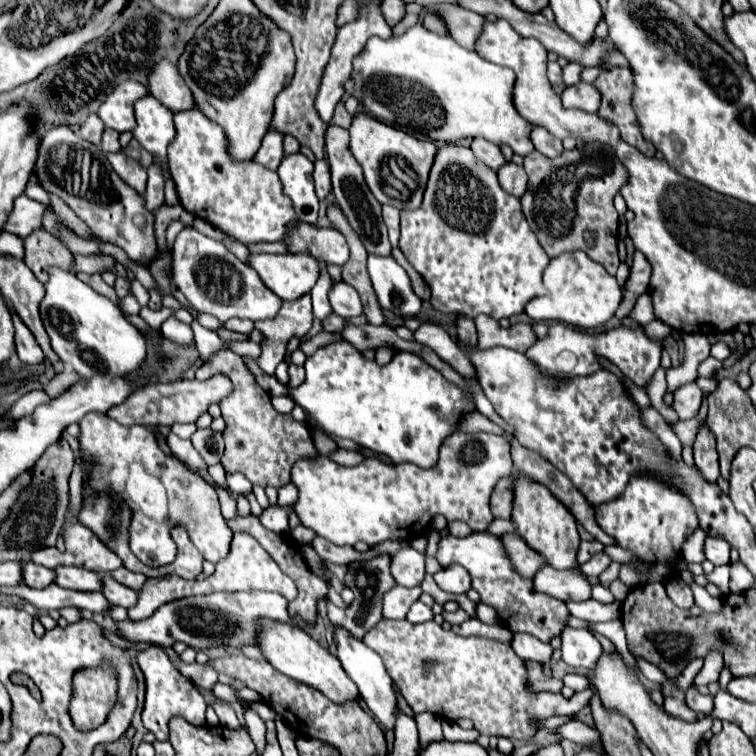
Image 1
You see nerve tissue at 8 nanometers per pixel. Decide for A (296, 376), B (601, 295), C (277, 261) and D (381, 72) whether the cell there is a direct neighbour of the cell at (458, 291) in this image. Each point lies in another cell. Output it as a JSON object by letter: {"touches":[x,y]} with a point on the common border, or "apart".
{"A":"apart","B":{"touches":[545,286]},"C":"apart","D":{"touches":[447,142]}}

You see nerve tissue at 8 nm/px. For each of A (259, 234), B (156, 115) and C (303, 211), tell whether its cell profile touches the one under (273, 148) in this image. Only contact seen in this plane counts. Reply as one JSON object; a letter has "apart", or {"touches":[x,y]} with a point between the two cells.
{"A":{"touches":[263,165]},"B":"apart","C":{"touches":[280,162]}}

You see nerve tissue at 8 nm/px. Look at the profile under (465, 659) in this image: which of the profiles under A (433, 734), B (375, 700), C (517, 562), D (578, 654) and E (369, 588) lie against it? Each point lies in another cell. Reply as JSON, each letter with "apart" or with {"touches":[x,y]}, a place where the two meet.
{"A":{"touches":[430,713]},"B":{"touches":[380,659]},"C":"apart","D":"apart","E":{"touches":[371,627]}}

